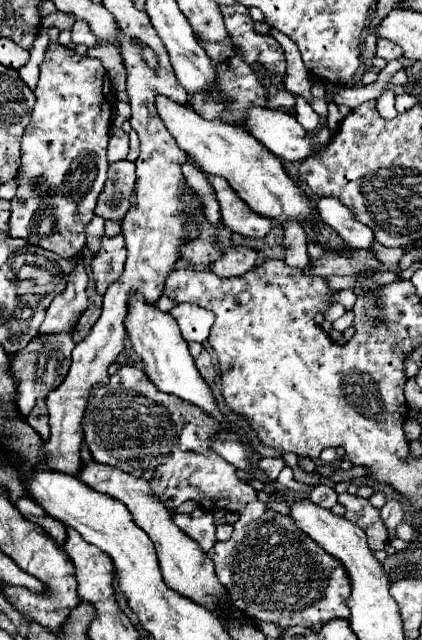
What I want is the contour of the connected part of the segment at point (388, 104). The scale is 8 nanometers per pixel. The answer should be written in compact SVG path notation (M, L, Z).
M384 91L376 102L377 111L384 119L394 119L398 115L394 107L394 91Z

